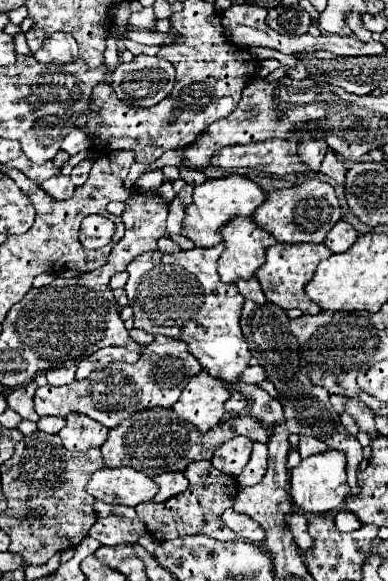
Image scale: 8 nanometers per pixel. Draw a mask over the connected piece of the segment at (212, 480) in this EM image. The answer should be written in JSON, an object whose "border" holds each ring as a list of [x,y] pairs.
{"border":[[[206,460],[188,464],[188,468],[184,470],[184,476],[190,480],[190,486],[182,494],[162,502],[162,504],[142,502],[136,506],[136,514],[140,520],[146,522],[148,532],[156,540],[174,540],[184,534],[204,534],[214,540],[234,540],[236,538],[234,532],[230,532],[230,528],[226,528],[222,524],[220,516],[226,508],[230,508],[234,504],[234,496],[238,494],[236,480],[232,476],[218,472]]]}

